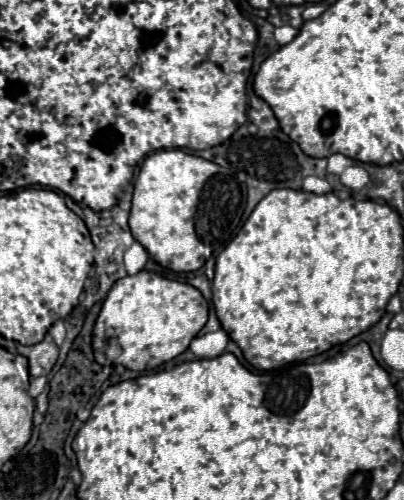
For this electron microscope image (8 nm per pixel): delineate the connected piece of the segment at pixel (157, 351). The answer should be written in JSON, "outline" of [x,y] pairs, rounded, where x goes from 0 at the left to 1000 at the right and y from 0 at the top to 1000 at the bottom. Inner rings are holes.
{"outline":[[[351,540],[292,560],[267,584],[233,652],[233,716],[248,728],[302,728],[337,744],[386,740],[396,728],[446,712],[505,656],[510,640],[515,608],[485,576]]]}

